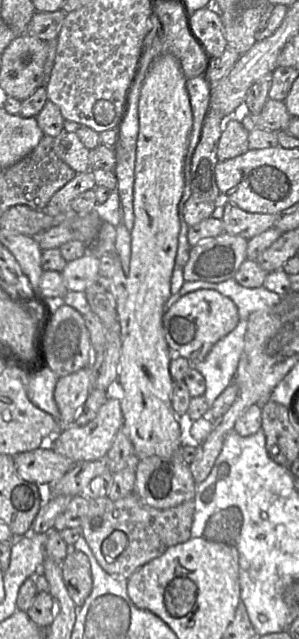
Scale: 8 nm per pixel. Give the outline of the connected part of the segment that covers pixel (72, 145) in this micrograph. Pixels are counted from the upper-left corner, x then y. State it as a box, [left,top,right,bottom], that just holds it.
[53,130,91,174]

